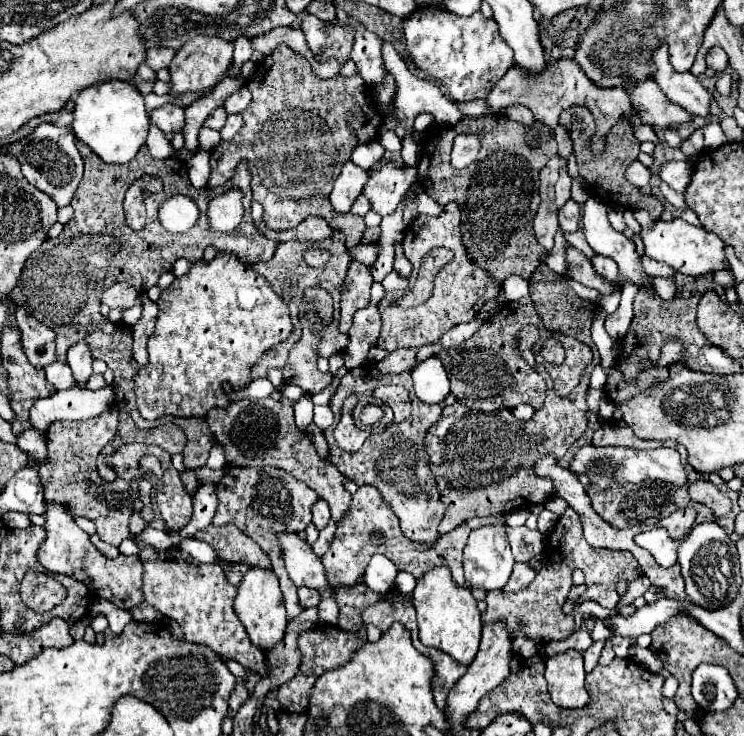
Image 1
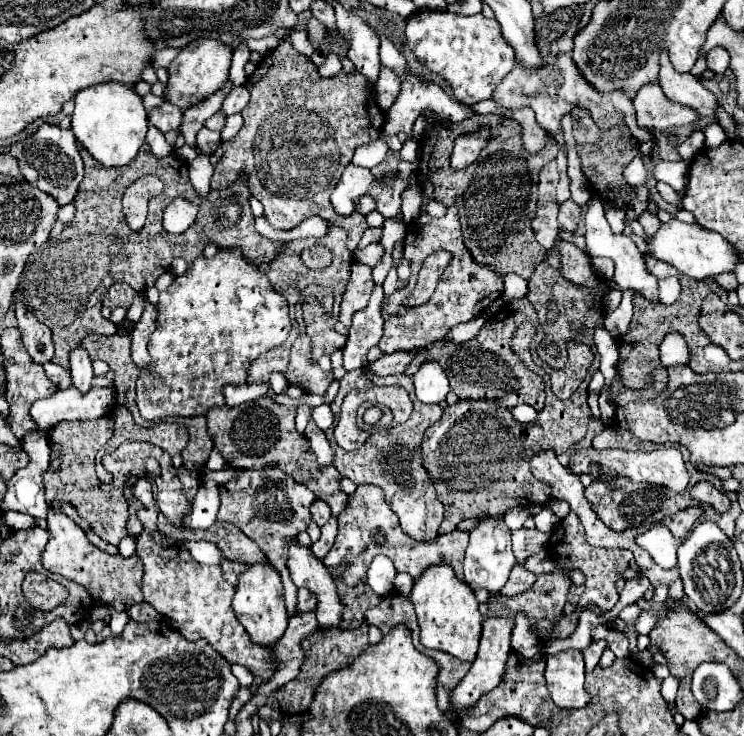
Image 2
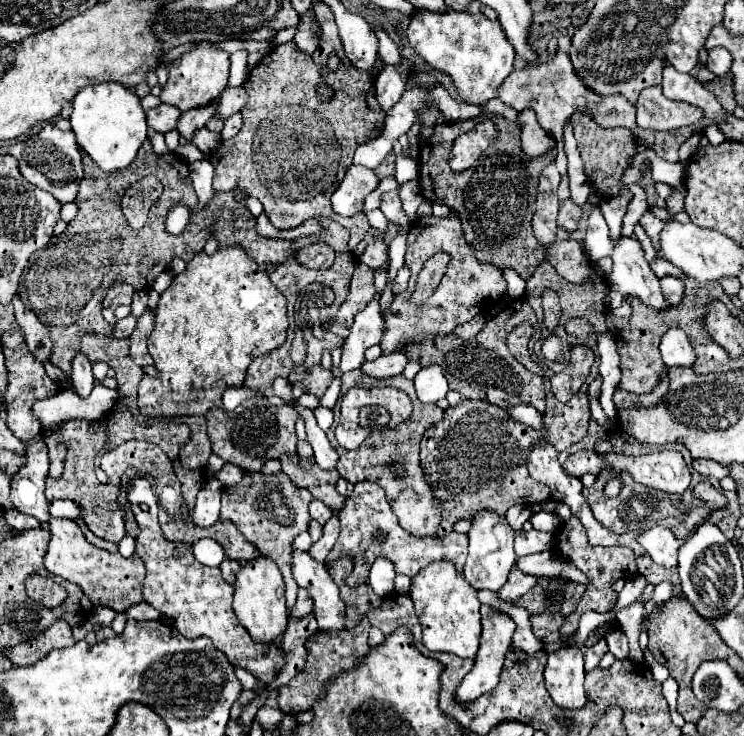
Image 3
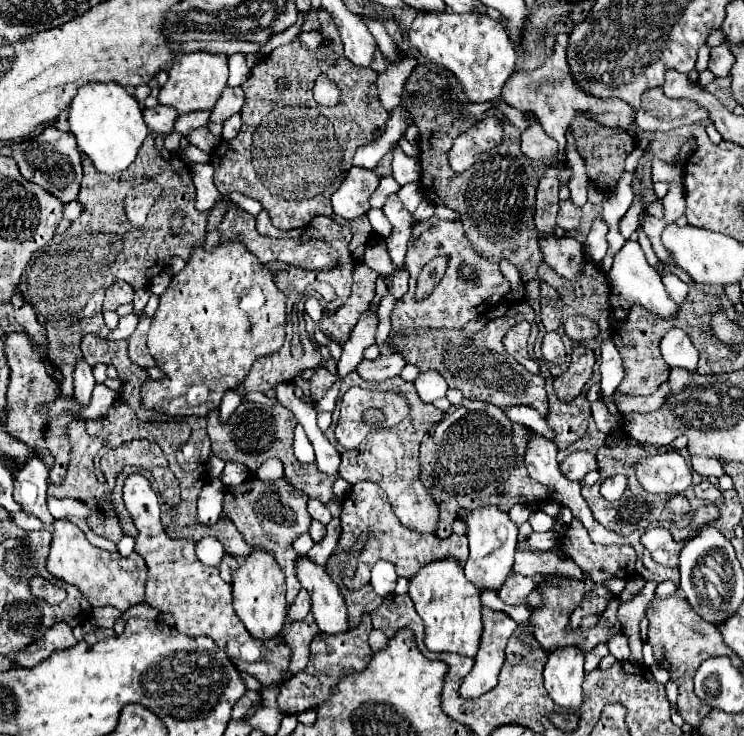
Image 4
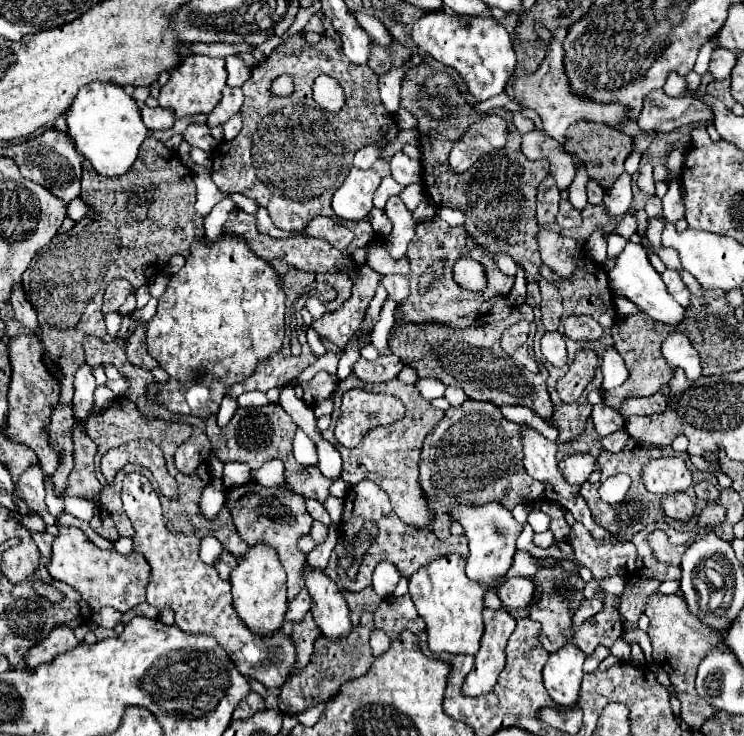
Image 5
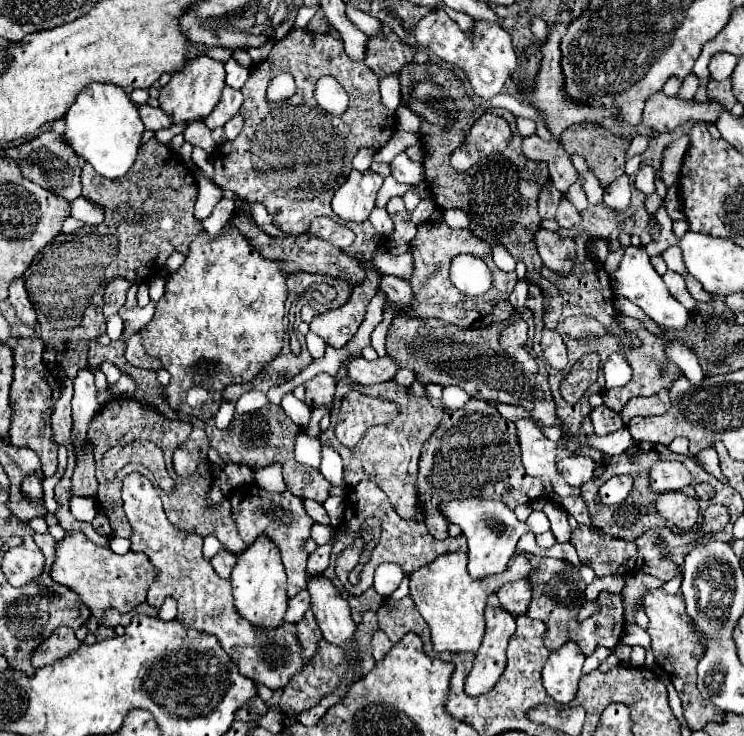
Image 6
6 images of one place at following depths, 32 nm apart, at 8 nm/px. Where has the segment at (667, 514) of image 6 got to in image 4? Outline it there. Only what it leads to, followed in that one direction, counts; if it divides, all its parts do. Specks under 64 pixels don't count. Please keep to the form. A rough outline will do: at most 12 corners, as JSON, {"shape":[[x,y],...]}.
{"shape":[[684,494],[670,496],[666,508],[686,516],[692,512],[690,500]]}

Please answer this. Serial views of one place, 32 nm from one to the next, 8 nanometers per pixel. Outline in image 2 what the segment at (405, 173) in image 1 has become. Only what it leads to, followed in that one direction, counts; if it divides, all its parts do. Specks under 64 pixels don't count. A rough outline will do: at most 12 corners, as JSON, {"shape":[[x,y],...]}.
{"shape":[[392,176],[392,186],[376,180],[370,194],[386,218],[400,216],[400,194],[408,180]]}

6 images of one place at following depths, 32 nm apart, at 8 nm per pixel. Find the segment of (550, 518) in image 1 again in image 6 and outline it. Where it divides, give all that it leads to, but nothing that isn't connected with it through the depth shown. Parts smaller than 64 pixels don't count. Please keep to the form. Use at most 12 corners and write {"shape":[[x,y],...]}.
{"shape":[[502,500],[442,502],[468,540],[474,578],[508,568],[528,530],[550,530],[542,511],[520,522]]}

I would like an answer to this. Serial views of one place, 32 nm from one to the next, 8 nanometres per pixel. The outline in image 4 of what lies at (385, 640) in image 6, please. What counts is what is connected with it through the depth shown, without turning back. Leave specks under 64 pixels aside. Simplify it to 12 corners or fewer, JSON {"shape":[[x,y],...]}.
{"shape":[[382,630],[370,632],[372,652],[388,646],[388,636]]}

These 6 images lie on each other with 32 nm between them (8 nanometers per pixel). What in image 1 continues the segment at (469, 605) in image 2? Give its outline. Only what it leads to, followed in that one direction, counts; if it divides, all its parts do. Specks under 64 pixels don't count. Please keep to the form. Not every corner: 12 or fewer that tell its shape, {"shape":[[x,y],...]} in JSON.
{"shape":[[446,566],[418,580],[420,642],[474,660],[482,614]]}

